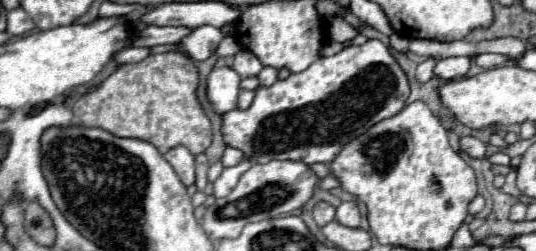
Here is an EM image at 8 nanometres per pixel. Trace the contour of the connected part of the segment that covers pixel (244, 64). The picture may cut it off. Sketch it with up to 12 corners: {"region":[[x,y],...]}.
{"region":[[240,50],[232,68],[240,78],[258,76],[262,64],[252,52]]}

